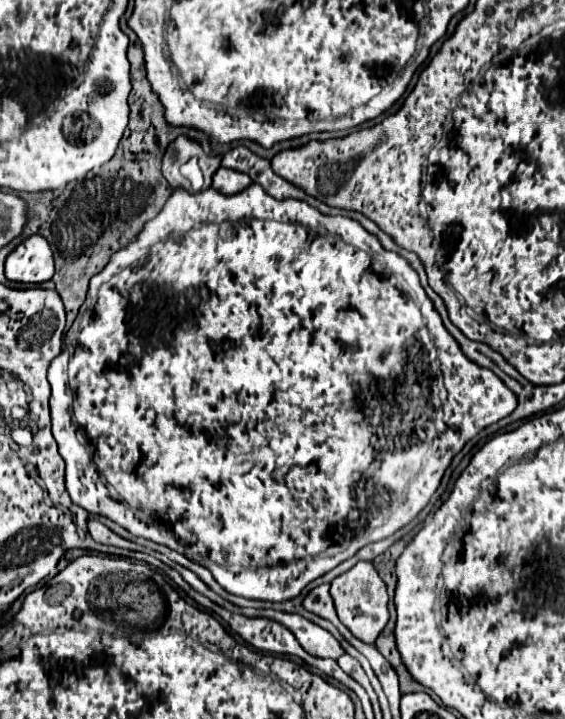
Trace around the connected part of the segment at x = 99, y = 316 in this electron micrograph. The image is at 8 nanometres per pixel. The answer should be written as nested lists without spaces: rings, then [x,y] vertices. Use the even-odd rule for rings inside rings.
[[[251,183],[247,189],[243,189],[241,193],[235,193],[235,195],[217,193],[213,187],[203,189],[199,193],[187,193],[183,187],[173,189],[171,197],[163,205],[163,209],[157,213],[157,217],[147,221],[143,225],[143,229],[125,247],[121,247],[117,253],[113,253],[109,263],[101,271],[103,273],[95,273],[89,279],[87,297],[85,297],[81,309],[79,309],[77,319],[73,321],[71,329],[64,336],[65,349],[52,360],[47,373],[47,379],[51,386],[51,396],[49,398],[51,431],[57,445],[59,445],[59,453],[65,461],[67,493],[69,493],[71,501],[75,505],[83,507],[85,511],[95,513],[95,515],[103,515],[103,517],[115,521],[117,525],[121,525],[123,529],[127,529],[131,535],[167,545],[169,549],[175,549],[175,551],[183,553],[193,563],[199,563],[199,565],[207,567],[213,573],[215,581],[227,593],[233,593],[233,595],[241,595],[241,597],[257,599],[257,601],[273,601],[273,603],[295,599],[305,589],[307,583],[311,583],[313,579],[329,573],[339,563],[353,557],[361,547],[365,547],[369,543],[375,543],[375,541],[381,541],[381,539],[393,535],[395,531],[403,529],[429,503],[431,495],[437,491],[437,487],[443,479],[445,469],[449,467],[451,459],[463,449],[463,445],[467,441],[471,441],[481,429],[485,429],[485,427],[493,425],[495,421],[507,417],[517,407],[517,395],[491,369],[485,369],[485,367],[481,367],[481,365],[477,365],[477,363],[473,363],[465,357],[465,353],[461,351],[455,337],[451,337],[451,333],[447,333],[447,329],[443,327],[439,313],[421,287],[417,271],[399,253],[383,249],[379,239],[375,235],[371,235],[367,229],[363,229],[363,225],[355,219],[349,219],[349,217],[343,217],[343,215],[323,215],[321,211],[317,211],[309,203],[297,201],[297,199],[277,201],[275,197],[269,197],[269,193],[265,193],[265,189],[261,189],[261,185],[255,185],[255,183]],[[423,397],[435,397],[437,403],[441,403],[439,399],[443,399],[443,413],[437,419],[437,427],[435,427],[435,403],[423,403],[425,401]],[[423,429],[427,433],[431,433],[435,429],[435,433],[431,433],[431,435],[425,433],[425,437],[423,435],[419,437],[419,433]],[[113,489],[117,491],[119,497],[109,495],[109,491],[113,491]]]

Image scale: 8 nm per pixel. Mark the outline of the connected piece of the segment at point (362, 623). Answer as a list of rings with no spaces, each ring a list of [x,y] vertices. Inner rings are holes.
[[[359,561],[353,569],[349,569],[347,573],[339,575],[333,583],[331,583],[331,597],[335,601],[335,609],[339,619],[345,623],[345,627],[361,641],[365,643],[373,643],[383,627],[389,621],[389,611],[387,611],[387,587],[383,583],[383,579],[379,577],[379,573],[375,571],[373,563],[369,561]]]

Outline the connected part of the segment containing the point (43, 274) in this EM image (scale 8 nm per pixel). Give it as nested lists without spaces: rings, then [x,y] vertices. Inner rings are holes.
[[[29,235],[5,261],[5,277],[19,283],[43,283],[53,277],[53,253],[45,237]]]

